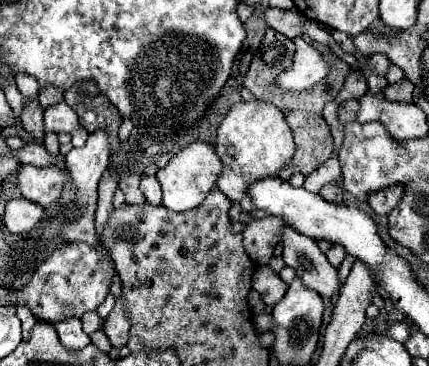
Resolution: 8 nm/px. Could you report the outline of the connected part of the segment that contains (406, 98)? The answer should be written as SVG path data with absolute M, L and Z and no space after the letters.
M406 78L403 82L388 85L384 94L386 95L386 98L391 101L413 104L413 84Z

